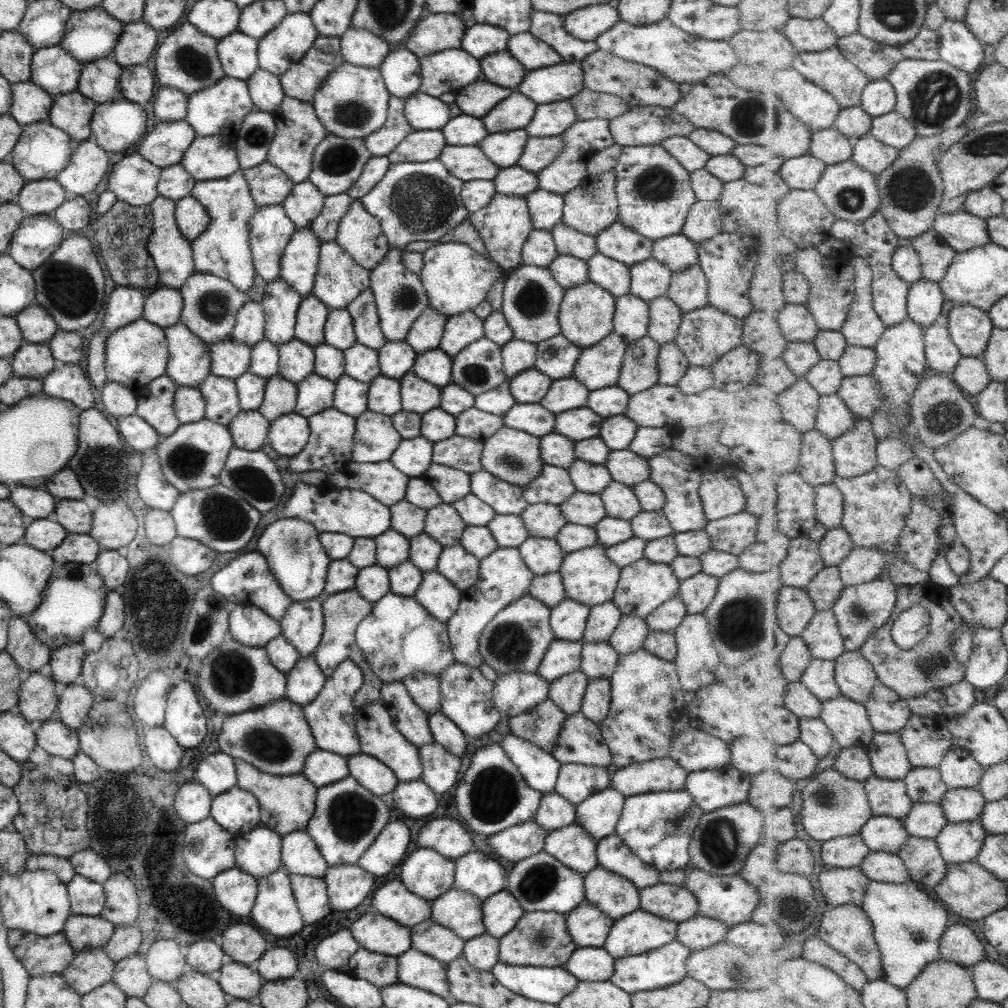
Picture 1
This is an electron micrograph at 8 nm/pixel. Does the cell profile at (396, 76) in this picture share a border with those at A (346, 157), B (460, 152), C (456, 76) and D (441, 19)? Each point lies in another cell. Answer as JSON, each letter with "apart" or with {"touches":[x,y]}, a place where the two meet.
{"A":"apart","B":"apart","C":{"touches":[419,74]},"D":{"touches":[411,52]}}

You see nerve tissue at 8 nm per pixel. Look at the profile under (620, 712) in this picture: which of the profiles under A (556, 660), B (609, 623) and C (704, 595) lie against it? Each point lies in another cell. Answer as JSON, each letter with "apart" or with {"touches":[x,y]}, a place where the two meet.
{"A":"apart","B":"apart","C":"apart"}

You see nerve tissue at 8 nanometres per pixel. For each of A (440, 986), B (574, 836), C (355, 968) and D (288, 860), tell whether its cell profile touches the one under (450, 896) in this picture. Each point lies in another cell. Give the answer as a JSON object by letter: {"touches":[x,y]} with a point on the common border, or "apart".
{"A":"apart","B":"apart","C":"apart","D":"apart"}

